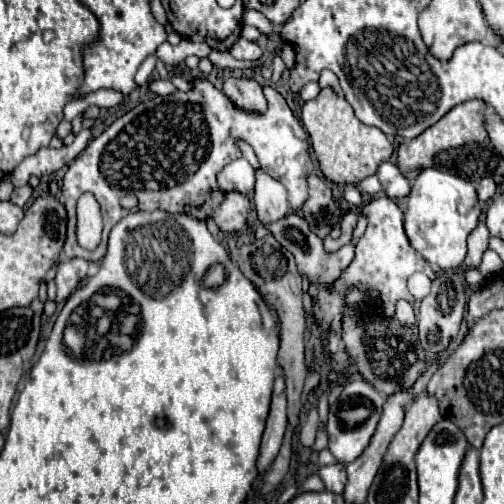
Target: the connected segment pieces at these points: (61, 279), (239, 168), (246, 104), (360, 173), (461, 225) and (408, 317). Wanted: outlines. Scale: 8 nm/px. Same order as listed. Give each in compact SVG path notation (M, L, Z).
M67 258L59 264L55 276L59 304L63 304L69 298L69 294L79 286L79 282L87 276L87 270L89 270L89 262L83 258L71 258L71 260Z
M237 158L219 174L219 186L225 190L237 190L251 196L255 186L255 170L245 158Z
M225 78L223 82L223 92L233 100L235 106L263 112L267 108L267 100L261 92L259 82L253 78Z
M323 88L315 100L305 102L301 122L309 132L323 176L335 184L359 184L363 178L375 174L379 164L389 160L395 150L379 128L361 124L353 114L351 104L345 98L335 96L331 88Z
M425 168L415 180L405 210L405 234L409 244L433 266L441 270L459 268L467 254L467 238L477 228L481 208L477 192L469 180Z
M399 300L395 318L397 318L397 320L399 320L399 324L403 324L403 326L413 326L413 324L415 324L415 314L413 314L413 306L411 306L411 304L407 304L405 300Z

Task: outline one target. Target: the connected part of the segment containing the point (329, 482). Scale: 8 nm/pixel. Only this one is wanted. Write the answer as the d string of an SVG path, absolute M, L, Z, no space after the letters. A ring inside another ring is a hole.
M337 462L337 464L331 464L331 466L323 466L323 468L319 468L319 476L321 476L321 480L323 480L327 490L343 494L343 488L347 484L345 464Z

